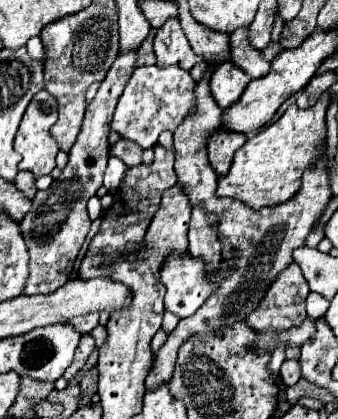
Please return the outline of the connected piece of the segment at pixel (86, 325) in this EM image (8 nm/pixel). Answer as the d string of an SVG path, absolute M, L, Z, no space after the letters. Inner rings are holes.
M90 313L90 315L84 315L84 317L78 317L76 319L76 331L78 333L90 333L94 327L98 325L98 313Z

